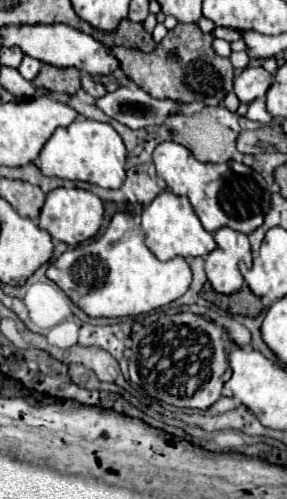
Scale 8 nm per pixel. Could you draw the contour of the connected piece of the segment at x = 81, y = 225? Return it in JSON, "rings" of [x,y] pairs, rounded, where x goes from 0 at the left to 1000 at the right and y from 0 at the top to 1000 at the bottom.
{"rings":[[[199,375],[178,387],[164,387],[157,407],[136,427],[136,455],[171,463],[171,471],[199,483],[275,491],[303,479],[317,479],[359,443],[359,403],[324,391],[317,383],[275,379],[275,375]]]}

